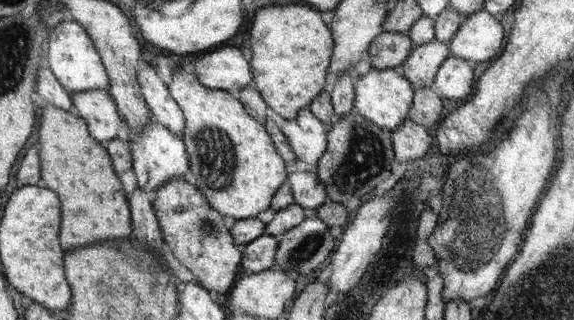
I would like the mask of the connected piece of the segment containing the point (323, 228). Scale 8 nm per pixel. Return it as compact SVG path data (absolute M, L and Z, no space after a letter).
M310 213L298 226L278 236L274 265L281 266L281 270L286 273L296 270L299 274L310 274L326 258L330 258L337 245L338 240L330 235L330 227Z

